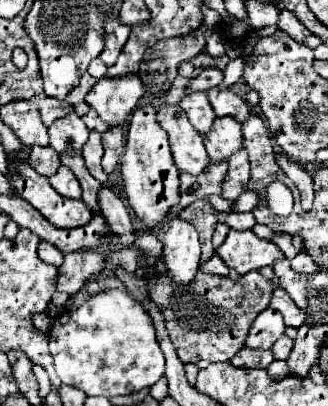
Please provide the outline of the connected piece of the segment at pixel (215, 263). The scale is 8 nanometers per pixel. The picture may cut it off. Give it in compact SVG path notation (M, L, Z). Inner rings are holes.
M213 254L207 262L201 262L201 264L199 264L199 270L209 272L209 274L219 274L219 276L227 276L227 272L229 272L227 264L225 264L217 254Z

